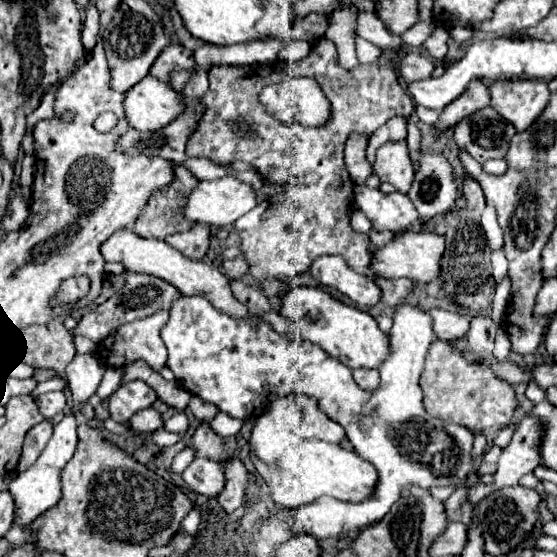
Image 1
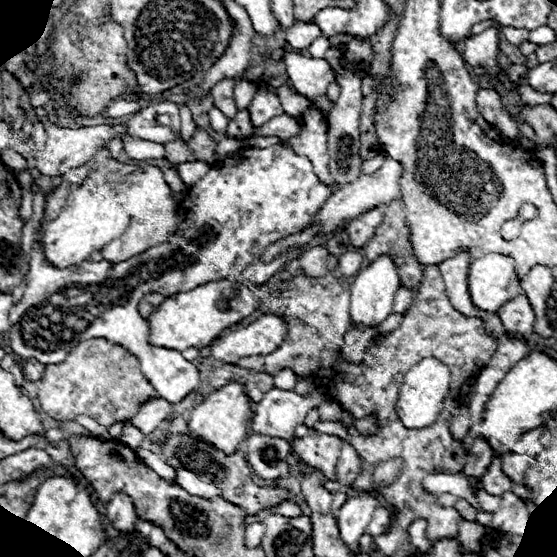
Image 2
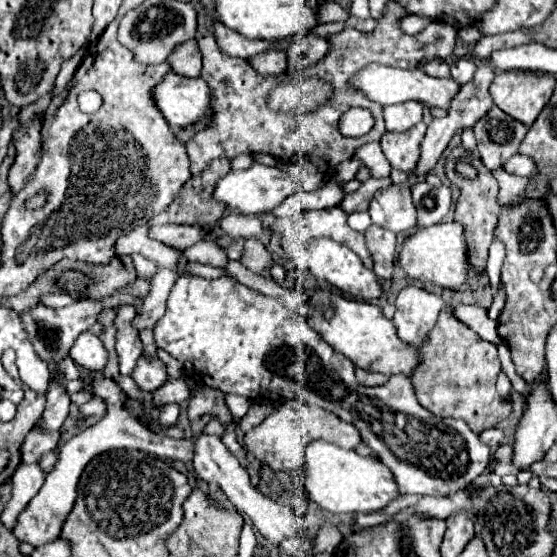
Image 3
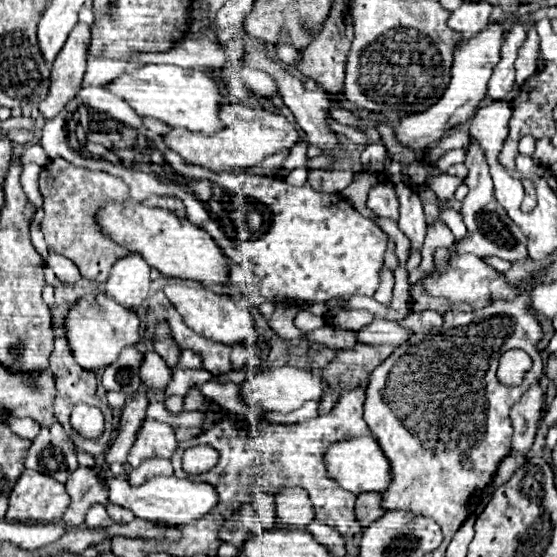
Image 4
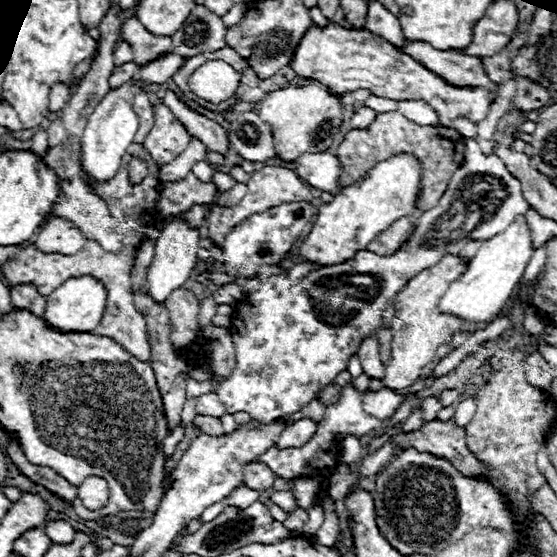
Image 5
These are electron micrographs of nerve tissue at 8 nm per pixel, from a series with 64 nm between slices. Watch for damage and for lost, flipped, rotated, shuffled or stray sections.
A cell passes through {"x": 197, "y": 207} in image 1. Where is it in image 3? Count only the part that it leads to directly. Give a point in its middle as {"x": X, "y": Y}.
{"x": 255, "y": 191}

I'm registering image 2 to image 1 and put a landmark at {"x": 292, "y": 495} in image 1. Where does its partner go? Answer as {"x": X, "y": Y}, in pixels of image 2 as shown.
{"x": 95, "y": 180}

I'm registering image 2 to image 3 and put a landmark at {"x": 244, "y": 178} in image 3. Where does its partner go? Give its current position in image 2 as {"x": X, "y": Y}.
{"x": 382, "y": 302}

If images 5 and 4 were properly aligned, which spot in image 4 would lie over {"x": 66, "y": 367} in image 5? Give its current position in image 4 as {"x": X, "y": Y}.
{"x": 410, "y": 446}

